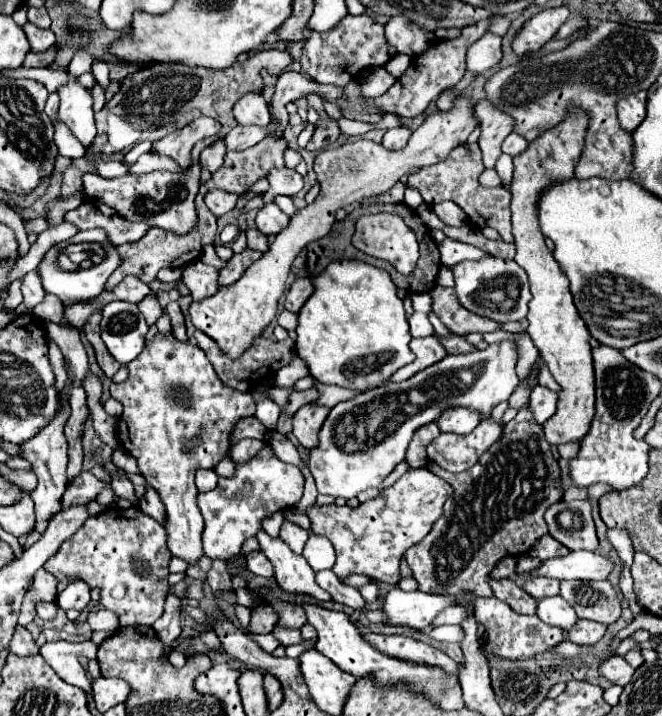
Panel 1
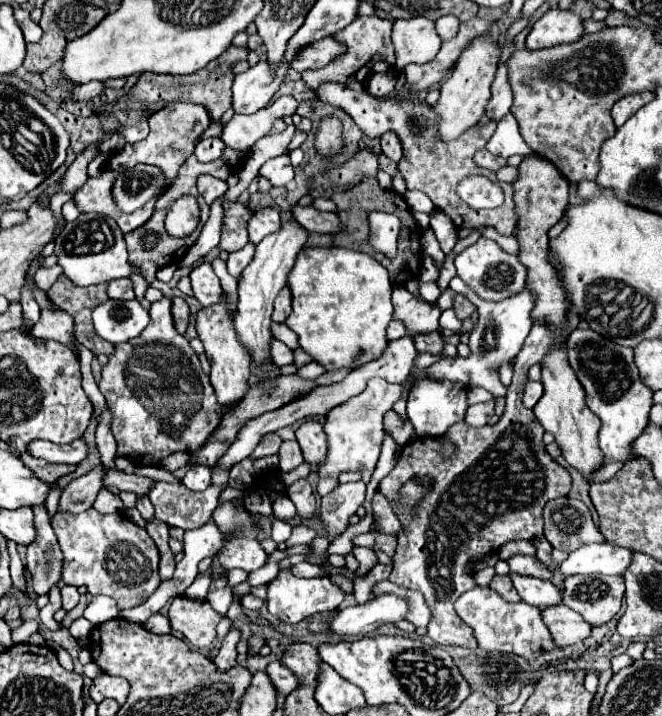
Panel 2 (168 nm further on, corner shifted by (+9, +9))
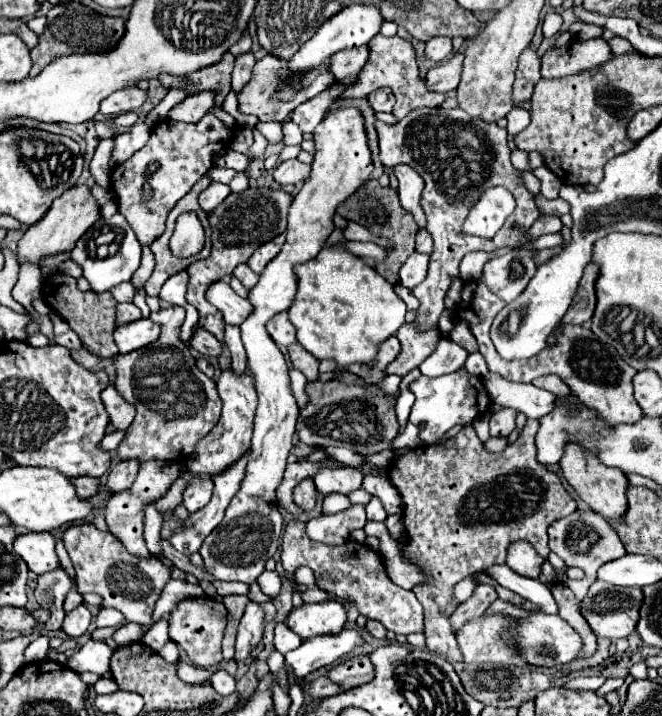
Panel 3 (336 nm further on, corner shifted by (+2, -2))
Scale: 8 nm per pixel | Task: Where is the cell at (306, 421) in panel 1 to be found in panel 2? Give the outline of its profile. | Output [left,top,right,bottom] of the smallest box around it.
[296,419,326,465]

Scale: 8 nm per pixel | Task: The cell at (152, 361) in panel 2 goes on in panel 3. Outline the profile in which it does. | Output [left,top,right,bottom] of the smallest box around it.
[115,306,221,464]

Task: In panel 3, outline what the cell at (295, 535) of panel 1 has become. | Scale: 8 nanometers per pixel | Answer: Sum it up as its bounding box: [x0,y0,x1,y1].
[281,520,423,636]

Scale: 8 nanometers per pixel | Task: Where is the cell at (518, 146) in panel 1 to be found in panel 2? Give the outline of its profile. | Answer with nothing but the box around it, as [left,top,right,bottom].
[486,113,530,157]

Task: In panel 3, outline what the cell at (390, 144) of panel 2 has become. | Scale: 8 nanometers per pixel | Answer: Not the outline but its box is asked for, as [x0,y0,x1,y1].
[393,164,427,228]

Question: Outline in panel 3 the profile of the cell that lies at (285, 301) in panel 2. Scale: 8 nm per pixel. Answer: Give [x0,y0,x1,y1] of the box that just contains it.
[267,312,297,346]

